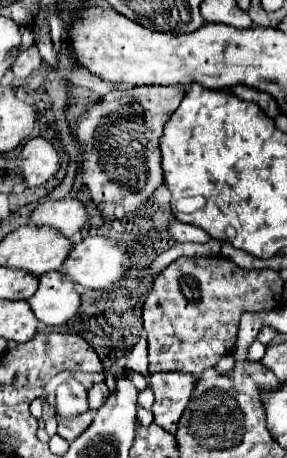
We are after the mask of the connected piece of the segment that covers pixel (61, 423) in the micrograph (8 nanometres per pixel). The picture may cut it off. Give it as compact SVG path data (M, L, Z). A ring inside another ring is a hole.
M88 410L88 412L84 412L84 416L76 416L74 420L58 420L58 430L56 430L56 434L58 436L62 436L64 440L68 440L68 442L72 442L76 436L80 436L86 428L88 428L88 424L94 420L94 410Z

